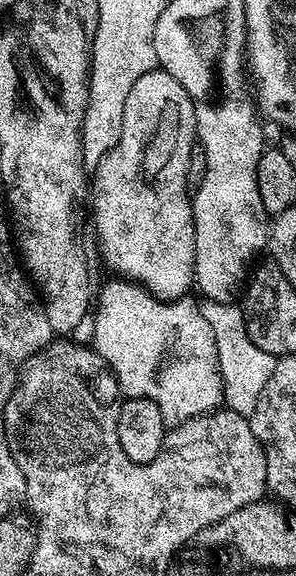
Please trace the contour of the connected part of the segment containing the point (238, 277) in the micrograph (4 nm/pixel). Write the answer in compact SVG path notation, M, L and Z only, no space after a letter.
M259 110L193 111L201 114L201 130L196 141L207 152L221 150L212 155L203 184L191 198L195 232L195 286L202 290L205 298L237 302L242 297L247 275L254 265L253 257L269 244L271 215L263 208L263 200L259 200L256 171L257 160L267 146L265 130L261 127Z

